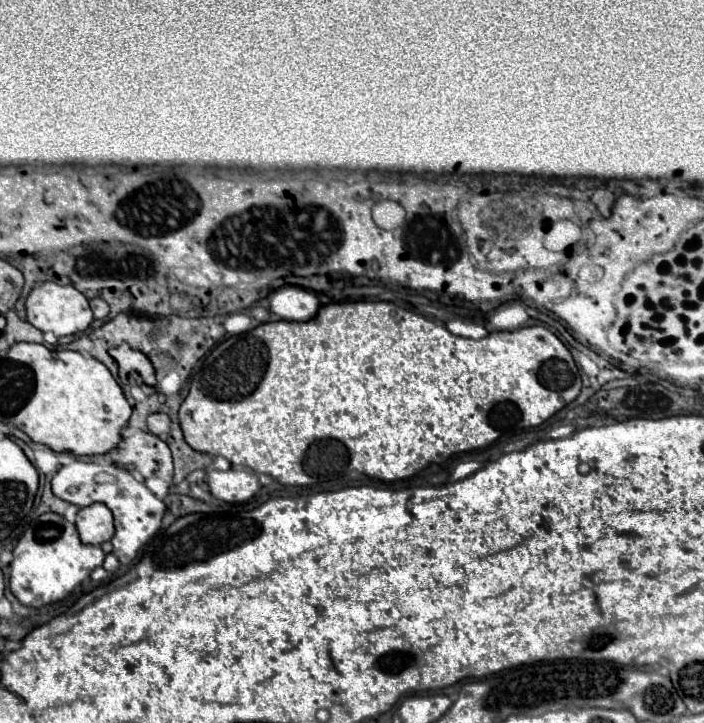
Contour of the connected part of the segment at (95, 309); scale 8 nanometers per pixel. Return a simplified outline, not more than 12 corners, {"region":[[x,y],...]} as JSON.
{"region":[[98,297],[90,301],[96,319],[110,313],[108,303]]}

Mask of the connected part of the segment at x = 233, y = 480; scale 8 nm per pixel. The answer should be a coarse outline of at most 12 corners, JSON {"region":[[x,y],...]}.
{"region":[[210,471],[216,499],[246,503],[260,489],[252,471]]}

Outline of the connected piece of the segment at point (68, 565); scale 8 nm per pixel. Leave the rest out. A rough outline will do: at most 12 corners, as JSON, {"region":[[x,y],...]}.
{"region":[[40,515],[14,547],[10,591],[26,607],[66,599],[106,553]]}

